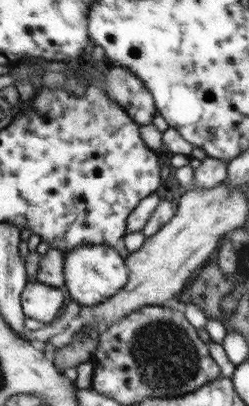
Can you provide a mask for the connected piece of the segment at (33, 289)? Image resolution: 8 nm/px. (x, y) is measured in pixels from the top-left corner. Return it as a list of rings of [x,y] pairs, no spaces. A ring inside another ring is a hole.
[[[39,281],[27,282],[22,291],[20,302],[23,313],[43,324],[54,323],[65,303],[65,291]]]

